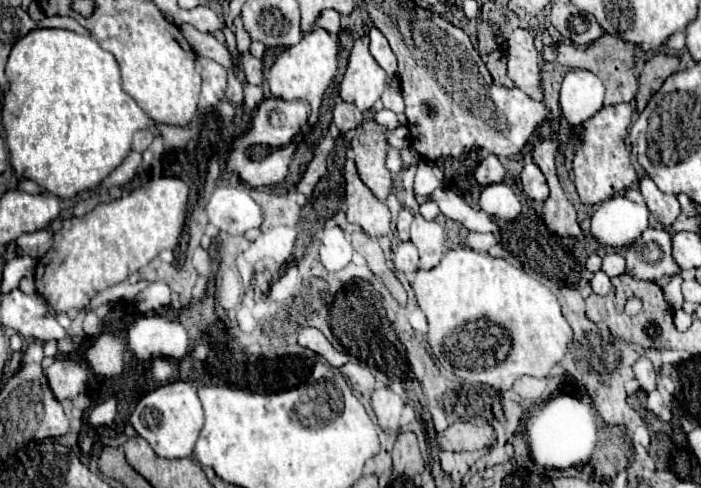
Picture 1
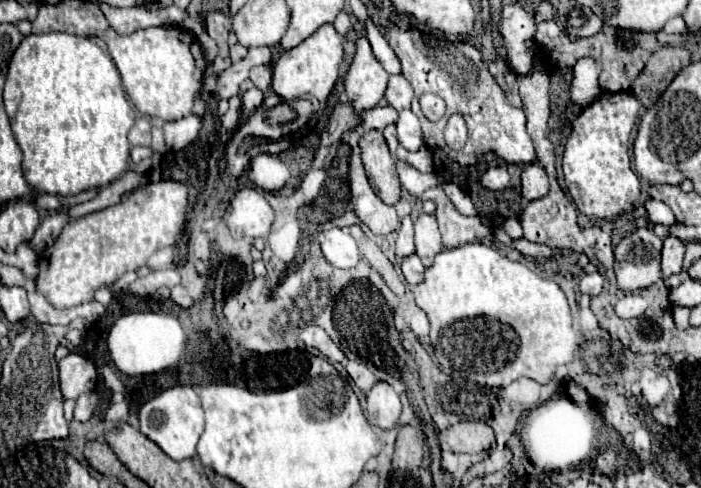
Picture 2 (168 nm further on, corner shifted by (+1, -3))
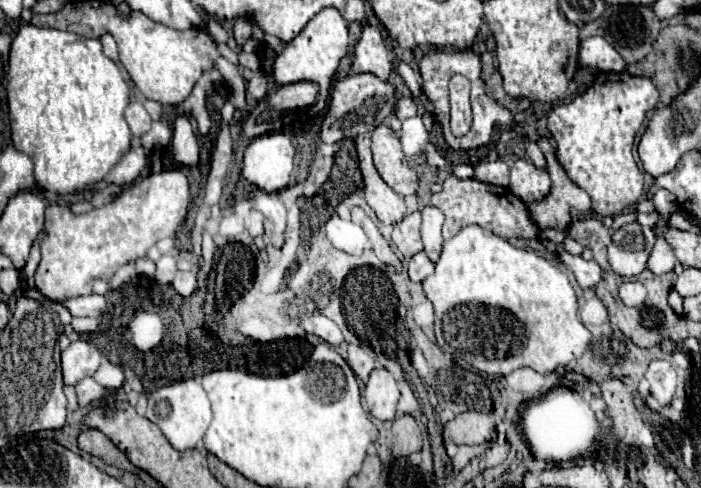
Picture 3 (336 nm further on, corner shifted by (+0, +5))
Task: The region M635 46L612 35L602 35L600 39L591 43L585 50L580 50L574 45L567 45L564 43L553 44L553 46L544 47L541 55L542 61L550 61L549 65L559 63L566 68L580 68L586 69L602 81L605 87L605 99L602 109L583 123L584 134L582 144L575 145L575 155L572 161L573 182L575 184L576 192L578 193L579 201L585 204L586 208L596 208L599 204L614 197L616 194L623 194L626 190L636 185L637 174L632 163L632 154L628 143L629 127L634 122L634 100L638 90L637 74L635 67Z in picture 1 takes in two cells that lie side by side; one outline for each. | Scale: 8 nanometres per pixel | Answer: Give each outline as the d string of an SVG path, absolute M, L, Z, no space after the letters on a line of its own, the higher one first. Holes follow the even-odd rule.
M602 35L600 39L591 43L585 50L580 50L574 45L564 43L544 47L541 55L542 61L550 61L549 65L559 63L566 68L586 69L602 81L605 87L603 106L612 106L619 103L634 103L638 90L637 74L635 67L635 46L612 35Z
M619 103L612 106L602 106L602 109L583 123L584 134L582 144L575 145L575 155L572 161L573 182L579 201L585 204L586 208L596 208L599 204L614 197L616 194L623 194L626 190L636 185L637 174L632 163L632 154L628 143L629 127L634 122L634 105L633 103Z

